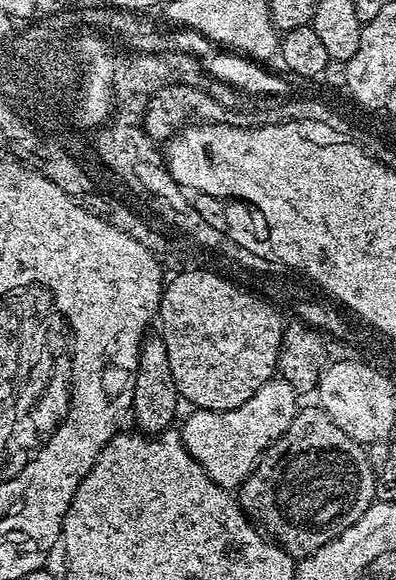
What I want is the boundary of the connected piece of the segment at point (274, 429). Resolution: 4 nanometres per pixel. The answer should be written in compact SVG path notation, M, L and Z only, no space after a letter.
M271 380L253 394L248 401L234 410L199 410L194 409L193 415L185 422L185 427L179 430L181 441L185 444L190 456L205 469L220 486L226 488L240 487L248 478L255 463L261 455L285 433L285 429L293 422L299 409L298 391L293 389L291 383L284 380Z

